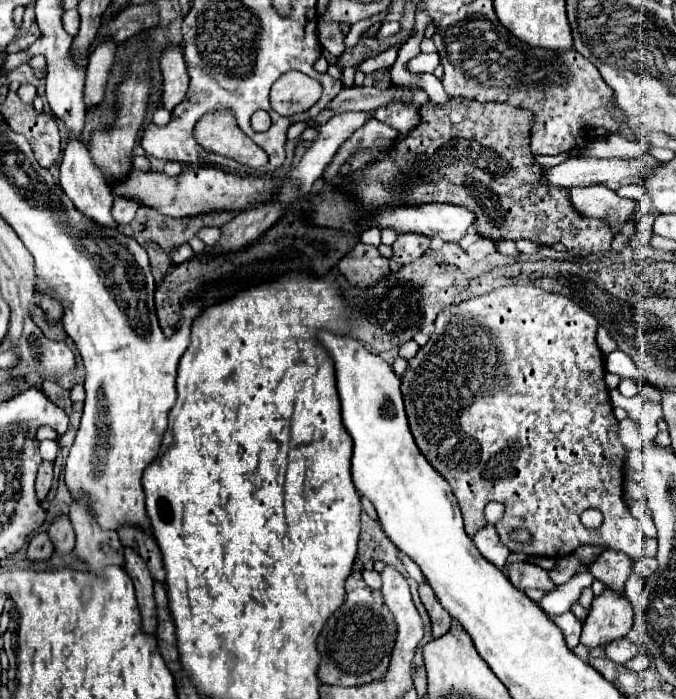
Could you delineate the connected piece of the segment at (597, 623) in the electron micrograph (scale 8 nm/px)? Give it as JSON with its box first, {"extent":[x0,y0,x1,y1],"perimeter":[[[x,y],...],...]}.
{"extent":[580,590,632,648],"perimeter":[[[606,590],[602,596],[594,598],[590,614],[584,622],[580,644],[586,648],[606,646],[622,636],[626,636],[632,628],[632,608],[626,596],[616,596]]]}

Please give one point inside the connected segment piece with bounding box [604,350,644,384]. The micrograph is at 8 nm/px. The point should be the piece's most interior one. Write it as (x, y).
(617, 362)

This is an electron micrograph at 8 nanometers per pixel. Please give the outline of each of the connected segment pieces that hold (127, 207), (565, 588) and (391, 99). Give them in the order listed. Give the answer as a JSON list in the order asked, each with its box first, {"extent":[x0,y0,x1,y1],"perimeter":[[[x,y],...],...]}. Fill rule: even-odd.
[{"extent":[114,196,140,224],"perimeter":[[[114,196],[114,220],[118,220],[118,224],[130,224],[136,216],[136,210],[140,208],[140,202],[136,198],[124,198],[124,196]]]},{"extent":[538,570,594,616],"perimeter":[[[587,570],[574,576],[570,582],[558,586],[554,592],[546,594],[544,598],[538,600],[538,606],[548,614],[548,616],[560,616],[570,610],[570,600],[578,600],[582,588],[591,587],[594,576]]]},{"extent":[287,86,430,140],"perimeter":[[[354,86],[354,88],[344,88],[330,104],[324,108],[316,118],[310,118],[306,122],[296,122],[287,130],[287,140],[296,140],[300,132],[310,126],[310,124],[324,124],[330,116],[346,112],[346,110],[366,110],[374,112],[378,108],[386,108],[388,104],[402,102],[402,104],[412,104],[416,108],[422,108],[430,102],[428,94],[422,88],[404,88],[404,86],[394,86],[394,88],[376,88],[376,86]]]}]

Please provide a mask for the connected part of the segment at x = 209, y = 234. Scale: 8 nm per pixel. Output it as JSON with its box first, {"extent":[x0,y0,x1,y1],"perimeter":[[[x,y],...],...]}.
{"extent":[198,228,222,246],"perimeter":[[[202,228],[198,232],[198,238],[206,244],[206,246],[214,246],[220,238],[222,238],[222,230],[220,228]]]}

